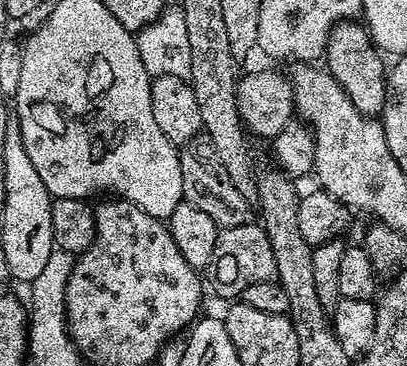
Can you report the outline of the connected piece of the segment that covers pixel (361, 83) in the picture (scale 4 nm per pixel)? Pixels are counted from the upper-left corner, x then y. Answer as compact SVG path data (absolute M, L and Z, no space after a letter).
M354 19L341 20L334 25L327 39L326 60L326 71L349 94L349 100L357 106L359 113L368 118L378 117L385 106L389 68L386 63L383 65L384 53L375 47L366 27Z

